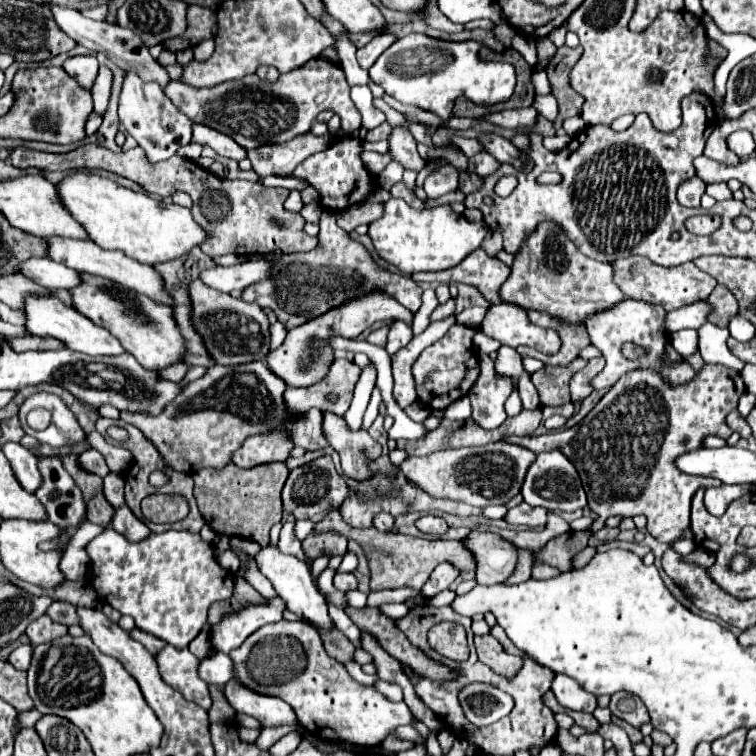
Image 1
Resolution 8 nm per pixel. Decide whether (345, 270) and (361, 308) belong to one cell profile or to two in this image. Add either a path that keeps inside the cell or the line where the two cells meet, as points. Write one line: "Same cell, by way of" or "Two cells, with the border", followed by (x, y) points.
Two cells, with the border (332, 310), (334, 307), (341, 306), (342, 303), (349, 302), (350, 299), (361, 297), (363, 294), (372, 293), (373, 290), (384, 291)

